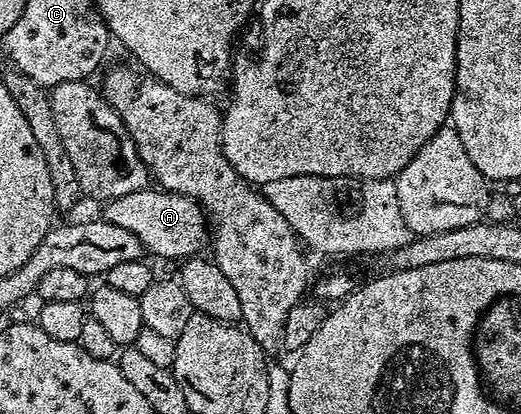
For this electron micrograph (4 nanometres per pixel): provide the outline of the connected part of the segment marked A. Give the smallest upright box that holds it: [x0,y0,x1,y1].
[102,187,209,259]

